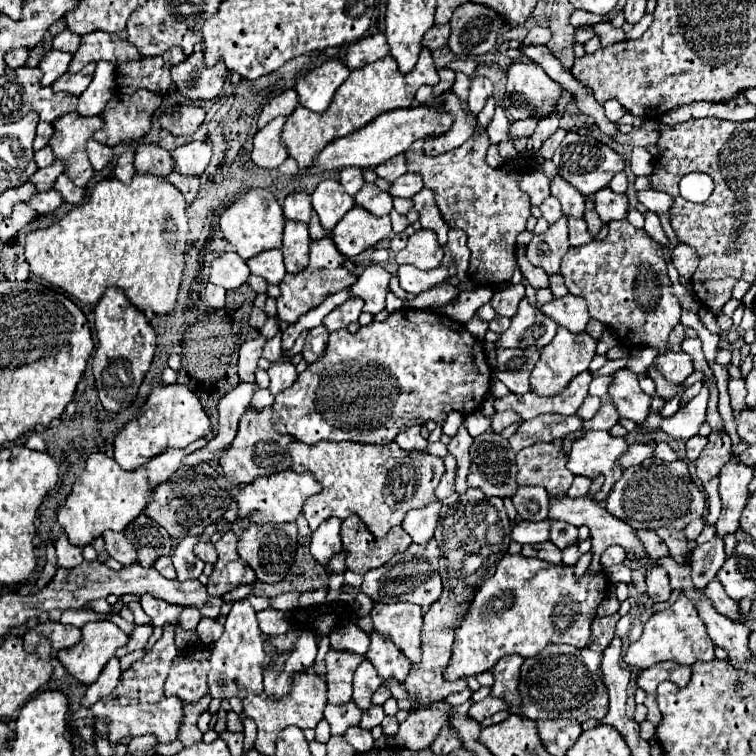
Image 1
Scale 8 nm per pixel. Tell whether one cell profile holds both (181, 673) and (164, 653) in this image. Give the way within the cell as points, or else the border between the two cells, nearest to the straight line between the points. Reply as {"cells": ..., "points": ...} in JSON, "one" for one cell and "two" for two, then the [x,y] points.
{"cells":"two","points":[[180,652],[173,661],[173,667],[170,668],[166,678],[164,694],[167,694],[169,697],[177,696],[183,702]]}

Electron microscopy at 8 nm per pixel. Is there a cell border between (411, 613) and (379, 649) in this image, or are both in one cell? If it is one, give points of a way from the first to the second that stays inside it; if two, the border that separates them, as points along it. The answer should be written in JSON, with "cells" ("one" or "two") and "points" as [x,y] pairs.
{"cells":"two","points":[[374,629],[379,630],[382,634],[387,634],[387,637],[392,638],[394,644],[406,655],[406,658],[409,658],[409,661],[413,663]]}

